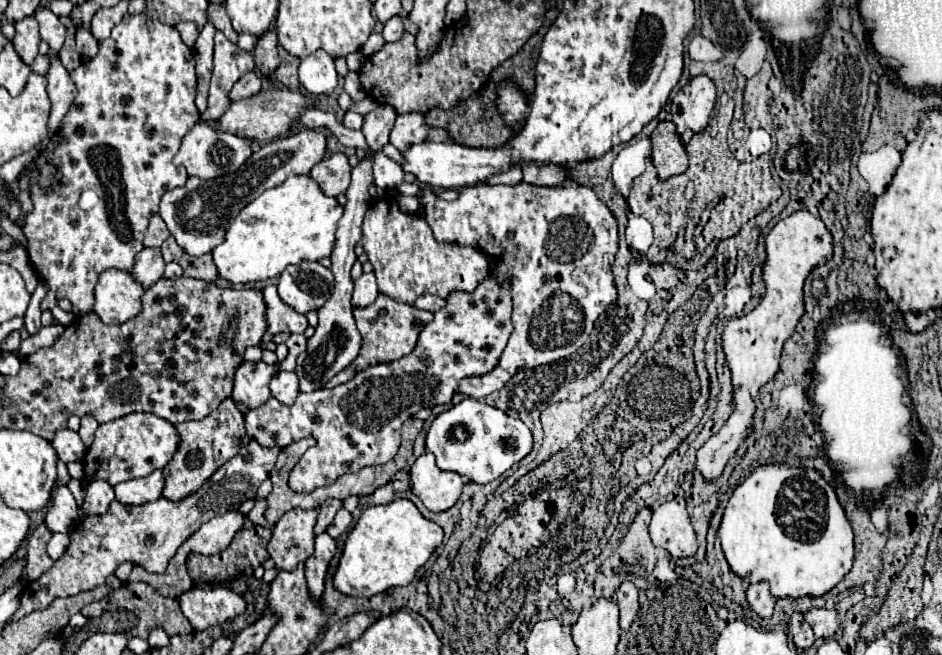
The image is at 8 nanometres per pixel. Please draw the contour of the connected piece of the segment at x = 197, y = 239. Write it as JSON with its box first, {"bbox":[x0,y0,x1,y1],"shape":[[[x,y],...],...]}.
{"bbox":[159,129,325,257],"shape":[[[303,129],[299,133],[275,139],[253,153],[253,157],[249,157],[245,165],[235,173],[215,179],[189,177],[185,187],[165,191],[165,195],[161,197],[159,215],[167,223],[167,229],[177,239],[177,243],[189,255],[201,257],[223,241],[223,231],[229,227],[237,211],[241,211],[247,203],[257,199],[263,191],[281,185],[285,177],[307,175],[313,165],[317,165],[325,157],[325,143],[325,135],[315,129]]]}

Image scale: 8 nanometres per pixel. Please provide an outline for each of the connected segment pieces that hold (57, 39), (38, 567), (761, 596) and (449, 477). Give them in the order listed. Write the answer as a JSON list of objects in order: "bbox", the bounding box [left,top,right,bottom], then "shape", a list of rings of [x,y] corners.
[{"bbox":[35,9,65,51],"shape":[[[39,9],[35,13],[35,19],[41,27],[41,39],[49,43],[51,51],[59,51],[65,41],[65,27],[59,23],[57,15],[53,15],[49,9]]]},{"bbox":[25,523,53,581],"shape":[[[41,523],[33,531],[33,535],[29,539],[29,545],[27,545],[27,567],[25,567],[25,575],[27,575],[29,581],[39,579],[53,565],[53,559],[47,555],[47,543],[49,543],[51,535],[53,535],[53,531],[45,523]]]},{"bbox":[747,583,775,617],"shape":[[[751,583],[747,589],[747,601],[759,617],[771,617],[775,597],[769,591],[769,583]]]},{"bbox":[411,453,465,511],"shape":[[[423,453],[411,465],[411,491],[421,499],[421,503],[433,511],[447,511],[451,509],[465,485],[465,479],[457,473],[441,471],[431,453]]]}]

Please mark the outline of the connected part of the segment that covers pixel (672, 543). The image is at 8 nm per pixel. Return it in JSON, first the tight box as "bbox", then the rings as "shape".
{"bbox":[649,503,697,557],"shape":[[[663,503],[649,525],[651,539],[657,547],[669,551],[673,557],[689,557],[697,551],[695,531],[687,513],[671,511],[671,503]]]}

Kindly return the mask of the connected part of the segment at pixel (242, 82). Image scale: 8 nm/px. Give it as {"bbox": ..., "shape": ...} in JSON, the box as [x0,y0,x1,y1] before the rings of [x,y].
{"bbox":[229,71,261,101],"shape":[[[255,71],[255,73],[245,73],[245,75],[233,85],[229,97],[231,97],[231,101],[237,101],[237,99],[251,97],[251,95],[259,93],[259,89],[261,89],[261,77],[259,77],[259,73],[257,73],[257,71]]]}

